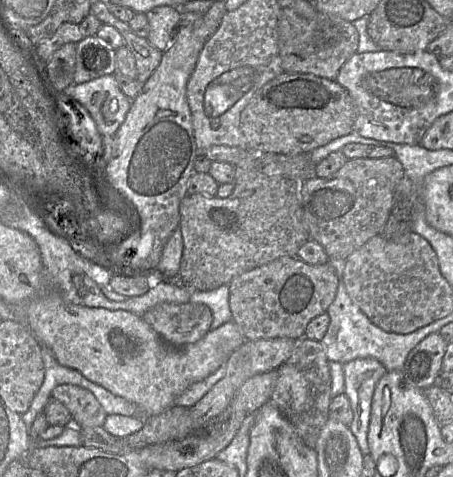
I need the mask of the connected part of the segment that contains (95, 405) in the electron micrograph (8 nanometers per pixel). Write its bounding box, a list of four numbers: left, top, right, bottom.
[52,384,108,428]

